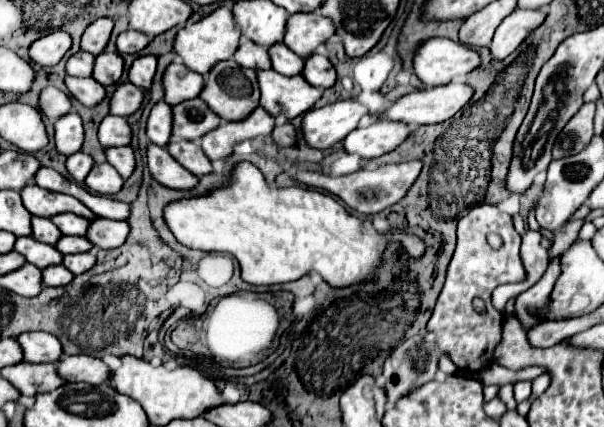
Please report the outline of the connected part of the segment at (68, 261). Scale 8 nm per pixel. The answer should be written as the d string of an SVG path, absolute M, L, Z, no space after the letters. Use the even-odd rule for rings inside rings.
M95 250L81 252L81 254L69 254L69 256L63 258L63 266L67 270L71 270L75 276L87 272L93 264L95 264Z

